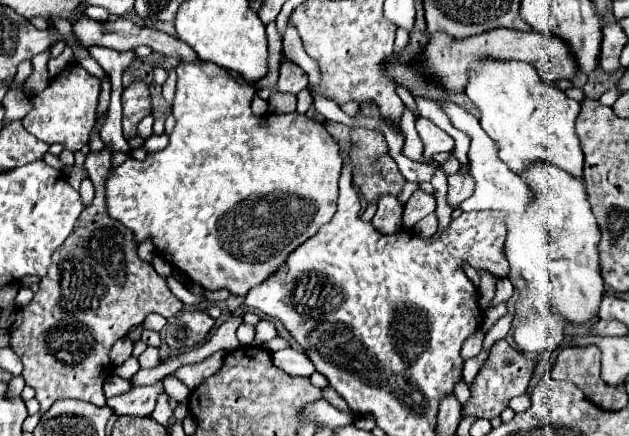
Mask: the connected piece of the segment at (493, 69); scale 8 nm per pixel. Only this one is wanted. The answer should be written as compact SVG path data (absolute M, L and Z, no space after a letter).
M475 58L469 64L469 80L465 86L465 94L479 108L481 128L499 144L499 156L513 172L523 172L525 166L533 160L545 160L579 178L583 176L583 152L575 133L575 118L581 106L579 102L567 98L565 92L561 92L559 88L549 86L529 62Z

